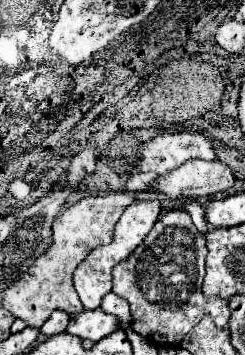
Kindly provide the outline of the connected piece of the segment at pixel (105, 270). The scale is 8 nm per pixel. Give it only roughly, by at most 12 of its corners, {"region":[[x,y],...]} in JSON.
{"region":[[135,200],[113,242],[75,268],[83,308],[111,292],[111,270],[143,242],[161,212],[159,200]]}

